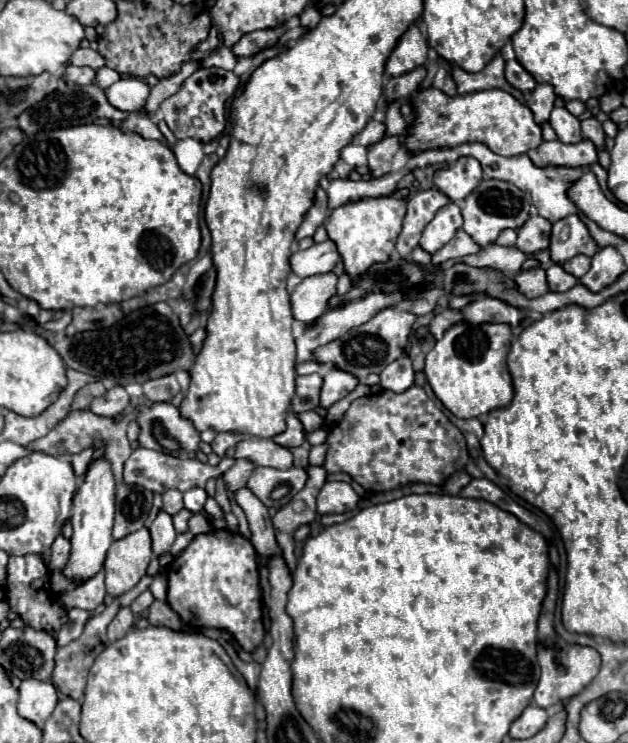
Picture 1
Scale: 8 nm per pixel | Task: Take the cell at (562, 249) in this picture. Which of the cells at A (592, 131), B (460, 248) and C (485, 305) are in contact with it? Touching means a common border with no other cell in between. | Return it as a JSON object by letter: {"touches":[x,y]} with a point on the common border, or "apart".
{"A":"apart","B":"apart","C":"apart"}

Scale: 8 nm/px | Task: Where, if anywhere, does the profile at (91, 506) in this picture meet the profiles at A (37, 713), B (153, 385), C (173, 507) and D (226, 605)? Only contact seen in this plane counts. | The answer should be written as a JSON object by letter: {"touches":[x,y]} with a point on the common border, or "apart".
{"A":"apart","B":"apart","C":"apart","D":"apart"}

